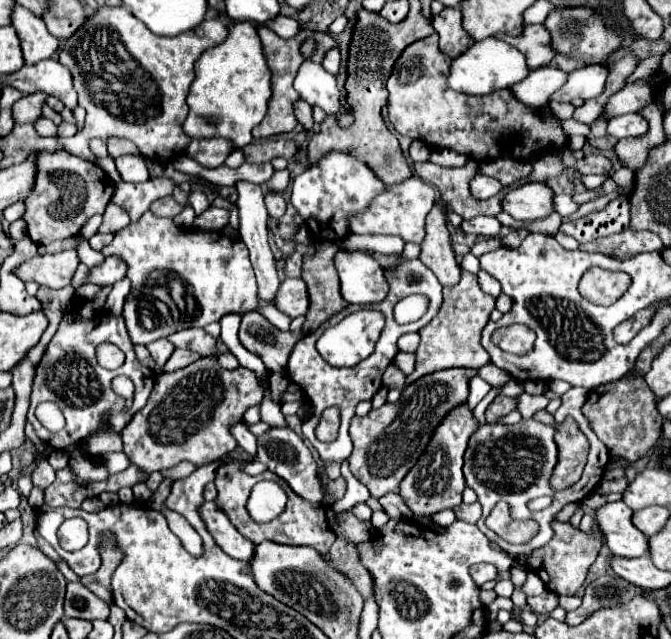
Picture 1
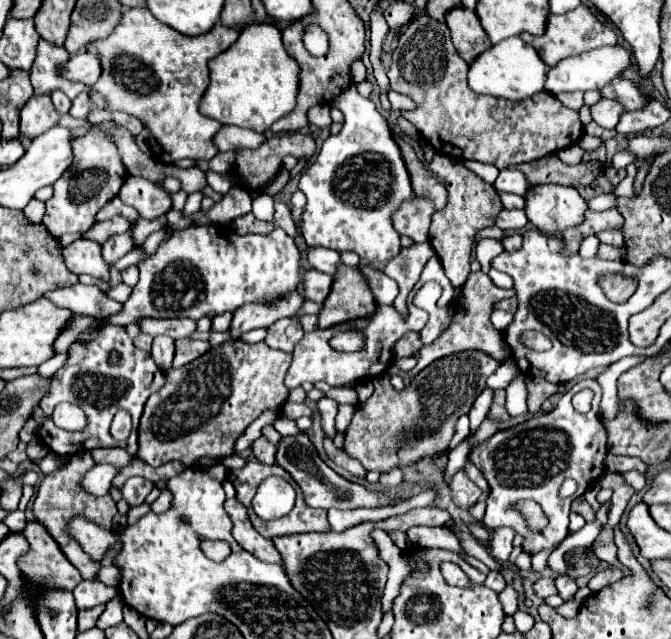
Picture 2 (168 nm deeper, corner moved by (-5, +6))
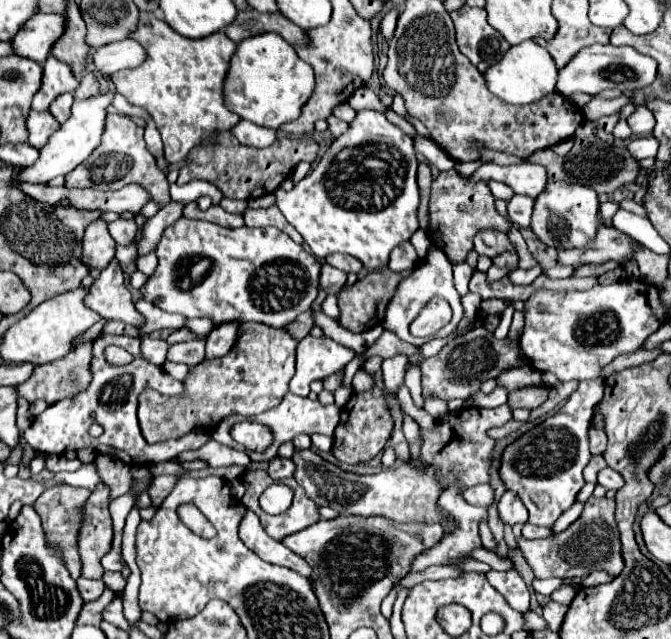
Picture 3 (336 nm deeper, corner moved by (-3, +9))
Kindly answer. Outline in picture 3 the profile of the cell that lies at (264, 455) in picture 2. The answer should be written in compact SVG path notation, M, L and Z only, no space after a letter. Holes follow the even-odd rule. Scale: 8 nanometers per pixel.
M275 458L269 462L269 468L267 468L269 476L273 480L285 480L285 478L293 478L293 472L295 472L295 464L293 460L285 460L285 458Z

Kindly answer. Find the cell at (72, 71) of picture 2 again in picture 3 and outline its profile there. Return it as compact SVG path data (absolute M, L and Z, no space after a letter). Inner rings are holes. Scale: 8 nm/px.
M127 38L107 44L105 48L97 48L93 52L93 66L101 74L115 74L123 68L137 68L139 64L143 64L145 58L147 52L143 50L143 46L137 40Z

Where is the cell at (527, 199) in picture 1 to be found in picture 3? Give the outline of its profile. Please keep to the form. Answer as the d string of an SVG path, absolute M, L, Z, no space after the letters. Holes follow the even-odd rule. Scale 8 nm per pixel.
M551 182L545 190L535 198L531 230L537 238L551 248L583 248L597 234L599 222L599 198L597 192L589 186L571 184L571 182Z

